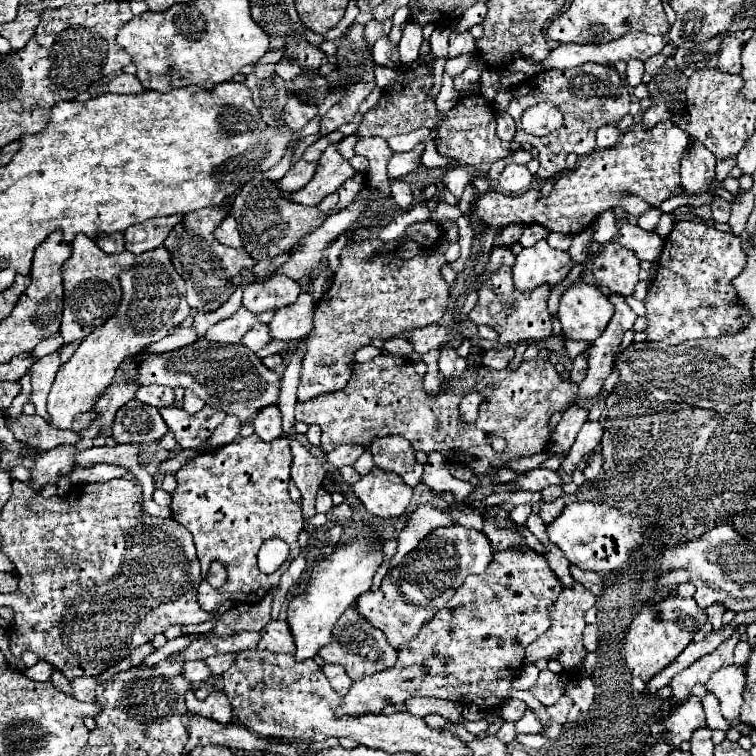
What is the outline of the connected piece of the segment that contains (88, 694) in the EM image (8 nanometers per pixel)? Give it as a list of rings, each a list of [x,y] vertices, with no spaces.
[[[91,677],[91,679],[73,679],[71,681],[71,689],[73,689],[73,697],[79,699],[79,701],[85,701],[85,703],[93,703],[95,699],[95,685],[101,683],[97,677]]]

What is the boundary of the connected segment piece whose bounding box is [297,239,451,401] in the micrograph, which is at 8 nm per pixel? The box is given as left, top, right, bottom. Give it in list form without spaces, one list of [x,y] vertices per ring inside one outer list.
[[[367,239],[367,241],[347,241],[347,245],[341,251],[341,265],[339,271],[333,275],[333,283],[329,291],[323,295],[315,309],[315,327],[311,335],[307,337],[307,353],[303,359],[303,375],[297,391],[299,401],[309,401],[321,393],[337,391],[347,385],[351,379],[351,367],[355,365],[355,351],[365,347],[373,337],[381,339],[391,339],[395,335],[401,335],[403,331],[419,329],[431,323],[437,323],[449,301],[449,285],[445,283],[441,275],[441,267],[447,263],[445,255],[435,253],[435,251],[423,251],[413,259],[395,259],[395,253],[389,255],[379,255],[375,257],[375,251],[383,245],[379,239]]]

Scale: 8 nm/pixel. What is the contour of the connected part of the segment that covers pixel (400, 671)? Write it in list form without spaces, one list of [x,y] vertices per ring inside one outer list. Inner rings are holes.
[[[511,547],[507,551],[495,551],[489,569],[483,575],[469,575],[453,595],[451,607],[439,609],[439,613],[419,629],[415,639],[411,639],[407,645],[397,649],[399,657],[391,669],[363,677],[353,683],[347,697],[343,697],[343,705],[339,713],[379,715],[387,705],[403,703],[411,697],[447,699],[465,705],[479,705],[481,711],[493,711],[501,707],[507,699],[516,698],[525,701],[533,709],[533,713],[539,713],[539,717],[543,717],[543,733],[541,733],[543,737],[547,739],[557,737],[561,733],[561,723],[557,723],[547,713],[543,713],[545,707],[529,693],[529,690],[513,689],[513,677],[525,663],[523,661],[525,647],[551,627],[549,607],[555,605],[561,591],[563,591],[563,583],[551,571],[543,555],[537,555],[533,551],[523,551],[519,547]]]

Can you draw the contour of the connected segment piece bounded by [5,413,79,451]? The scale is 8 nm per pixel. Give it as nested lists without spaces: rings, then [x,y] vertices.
[[[21,413],[17,419],[9,419],[7,417],[7,427],[15,433],[15,437],[19,437],[19,441],[23,441],[25,445],[35,445],[35,449],[55,449],[55,445],[75,445],[75,441],[79,441],[75,431],[63,431],[63,429],[55,429],[51,425],[47,425],[47,421],[43,421],[39,415],[25,415]]]

